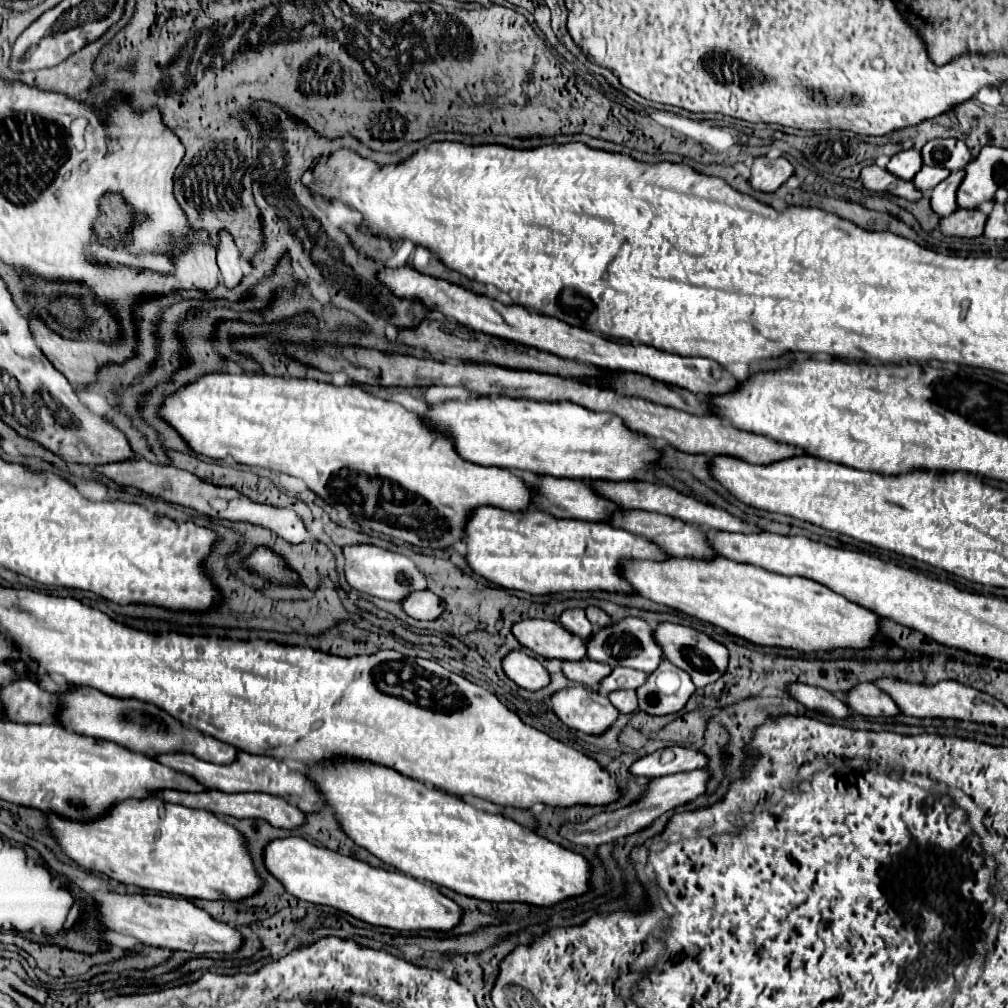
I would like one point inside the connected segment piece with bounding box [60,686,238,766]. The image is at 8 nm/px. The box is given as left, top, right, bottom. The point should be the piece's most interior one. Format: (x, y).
(139, 726)

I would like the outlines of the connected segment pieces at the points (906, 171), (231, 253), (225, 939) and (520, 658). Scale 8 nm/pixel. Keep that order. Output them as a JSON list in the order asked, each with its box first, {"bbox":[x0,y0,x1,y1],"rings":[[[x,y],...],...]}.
[{"bbox":[886,150,922,180],"rings":[[[902,150],[894,154],[886,164],[886,170],[902,180],[912,180],[920,168],[922,168],[922,156],[918,150]]]},{"bbox":[218,232,244,288],"rings":[[[226,232],[220,234],[218,266],[220,266],[222,280],[224,280],[226,288],[236,288],[242,282],[244,272],[242,272],[242,264],[240,264],[240,258],[238,258],[238,248],[234,246],[232,238]]]},{"bbox":[94,892,244,956],"rings":[[[96,892],[94,894],[100,910],[100,922],[116,930],[120,934],[128,934],[138,938],[148,946],[160,946],[168,950],[186,950],[196,956],[218,952],[218,954],[232,954],[242,948],[244,936],[224,924],[214,920],[208,912],[194,906],[190,900],[184,898],[170,898],[158,894],[108,894]]]},{"bbox":[502,650,550,692],"rings":[[[512,650],[504,658],[502,668],[508,678],[514,680],[520,688],[536,692],[550,684],[550,672],[536,658],[524,654],[522,650]]]}]

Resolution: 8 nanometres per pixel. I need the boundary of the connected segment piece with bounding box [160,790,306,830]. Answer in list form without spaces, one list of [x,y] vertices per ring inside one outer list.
[[[164,790],[160,792],[160,798],[164,802],[174,802],[182,804],[188,808],[202,808],[208,810],[216,816],[232,816],[232,818],[260,818],[266,820],[274,828],[284,828],[284,830],[296,830],[306,822],[306,814],[298,810],[296,806],[288,804],[284,798],[274,798],[270,794],[260,794],[260,792],[242,792],[242,794],[224,794],[220,790],[206,790],[202,794],[190,794],[190,792],[176,792],[176,790]]]

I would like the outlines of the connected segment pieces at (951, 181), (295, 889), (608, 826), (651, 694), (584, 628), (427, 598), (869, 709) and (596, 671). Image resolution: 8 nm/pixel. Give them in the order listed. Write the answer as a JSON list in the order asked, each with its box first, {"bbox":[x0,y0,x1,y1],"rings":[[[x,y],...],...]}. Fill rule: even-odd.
[{"bbox":[930,172,964,218],"rings":[[[952,172],[944,182],[940,182],[930,192],[930,204],[932,204],[932,210],[938,214],[938,218],[946,218],[958,208],[956,190],[958,190],[962,178],[964,178],[964,172]]]},{"bbox":[264,836,464,932],"rings":[[[298,836],[270,842],[264,852],[264,864],[292,896],[312,904],[336,908],[372,926],[384,926],[398,932],[450,932],[460,924],[464,914],[462,906],[426,882],[418,882],[402,872],[374,868],[362,860],[318,848]]]},{"bbox":[560,770,710,846],"rings":[[[692,770],[692,772],[680,772],[680,774],[654,778],[648,784],[646,796],[640,802],[636,802],[632,806],[626,806],[626,808],[620,808],[620,810],[614,810],[614,812],[596,814],[584,824],[564,824],[562,830],[560,830],[560,836],[574,842],[574,844],[582,844],[582,846],[600,846],[600,844],[608,844],[608,842],[626,838],[630,834],[636,834],[636,832],[644,830],[644,828],[648,828],[664,812],[694,802],[698,796],[702,796],[706,792],[708,778],[710,778],[708,770]]]},{"bbox":[636,660,696,716],"rings":[[[662,660],[658,670],[648,674],[648,682],[636,692],[640,710],[652,716],[666,716],[680,712],[694,690],[696,686],[692,686],[692,680],[684,670],[676,668],[668,660]]]},{"bbox":[560,610,594,640],"rings":[[[566,610],[560,616],[560,624],[574,636],[588,640],[588,634],[594,634],[594,626],[588,622],[584,610]]]},{"bbox":[402,590,446,620],"rings":[[[430,590],[412,592],[402,602],[402,608],[404,608],[404,612],[408,616],[412,616],[416,620],[436,620],[446,610],[446,606],[442,604],[442,600],[436,594],[432,594]]]},{"bbox":[846,684,900,718],"rings":[[[858,684],[852,692],[846,694],[846,702],[852,712],[862,716],[892,718],[900,714],[900,708],[896,706],[896,702],[874,684]]]},{"bbox":[562,658,612,688],"rings":[[[588,658],[578,660],[578,662],[564,662],[562,670],[564,670],[564,676],[568,680],[584,684],[588,688],[600,686],[600,678],[606,678],[612,672],[610,666],[604,666],[600,662],[588,660]]]}]

